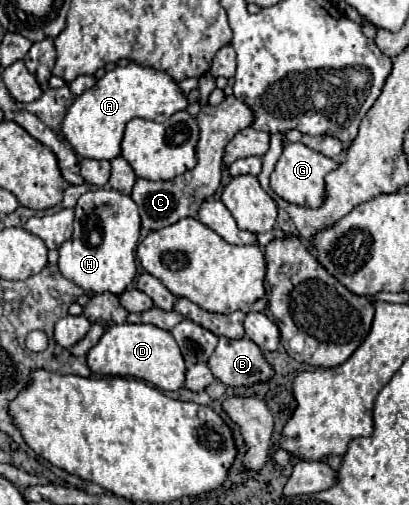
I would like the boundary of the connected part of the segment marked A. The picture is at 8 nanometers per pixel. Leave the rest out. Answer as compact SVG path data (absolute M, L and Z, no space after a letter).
M131 62L125 68L117 66L109 70L95 82L93 88L85 90L73 100L65 112L65 120L61 122L61 134L79 156L93 160L113 160L121 154L123 130L131 118L165 122L169 116L185 108L187 98L167 72Z

